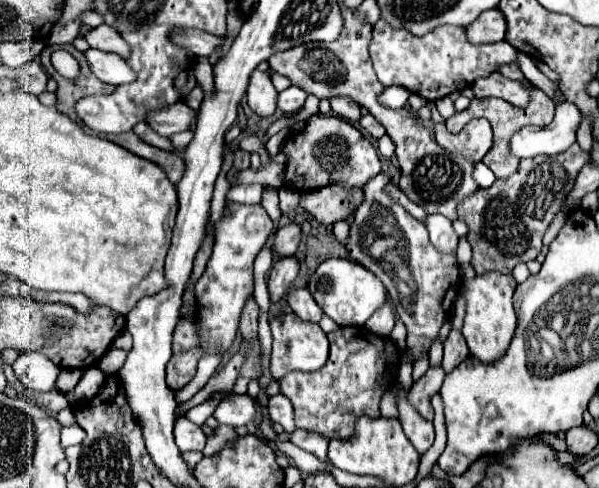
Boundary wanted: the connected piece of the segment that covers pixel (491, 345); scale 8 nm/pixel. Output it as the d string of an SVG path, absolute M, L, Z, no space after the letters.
M483 273L463 281L461 287L461 295L465 297L463 337L469 345L471 355L483 363L491 363L499 359L511 343L511 337L515 333L515 323L517 323L513 303L511 303L515 287L517 283L513 275L505 275L505 273Z

